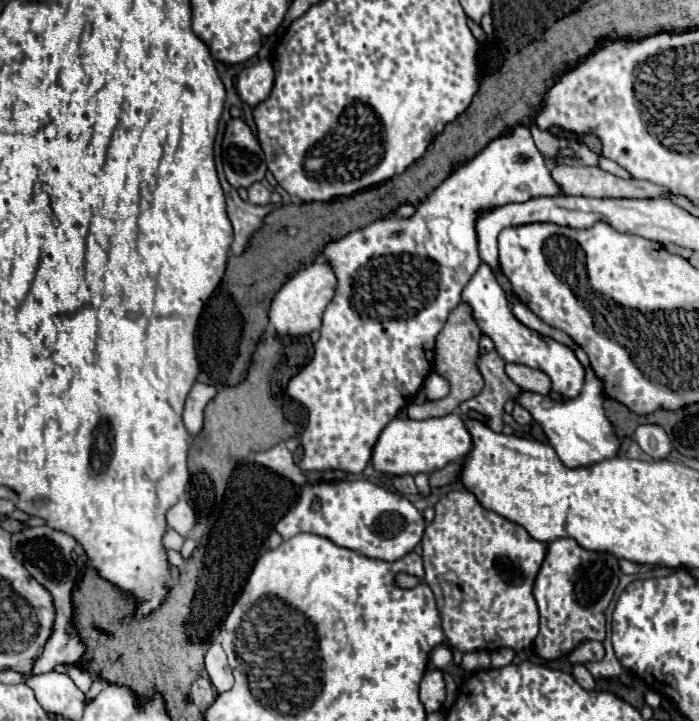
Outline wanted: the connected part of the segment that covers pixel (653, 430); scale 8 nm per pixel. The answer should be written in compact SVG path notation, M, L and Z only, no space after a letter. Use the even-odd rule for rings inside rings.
M638 425L634 437L642 451L654 459L664 459L670 455L670 439L660 425Z

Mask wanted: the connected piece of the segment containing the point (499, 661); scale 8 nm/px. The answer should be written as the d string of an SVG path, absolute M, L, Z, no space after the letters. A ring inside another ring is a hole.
M503 648L499 651L498 656L494 659L491 655L491 668L501 668L512 663L516 652L510 648Z

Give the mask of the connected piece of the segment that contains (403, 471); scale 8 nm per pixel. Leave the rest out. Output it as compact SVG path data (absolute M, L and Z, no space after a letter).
M450 413L436 419L412 421L412 419L392 419L372 451L372 465L378 471L390 475L416 475L432 473L446 467L452 461L464 459L472 449L472 435L466 427L466 421L458 413Z

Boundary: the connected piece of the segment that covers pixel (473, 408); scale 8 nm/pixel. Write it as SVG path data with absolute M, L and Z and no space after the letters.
M496 351L484 353L479 359L478 369L482 371L486 385L478 397L464 401L460 405L460 411L464 415L478 413L486 419L486 425L492 431L501 433L506 399L516 398L522 390L508 379L508 375L504 373L504 359Z

